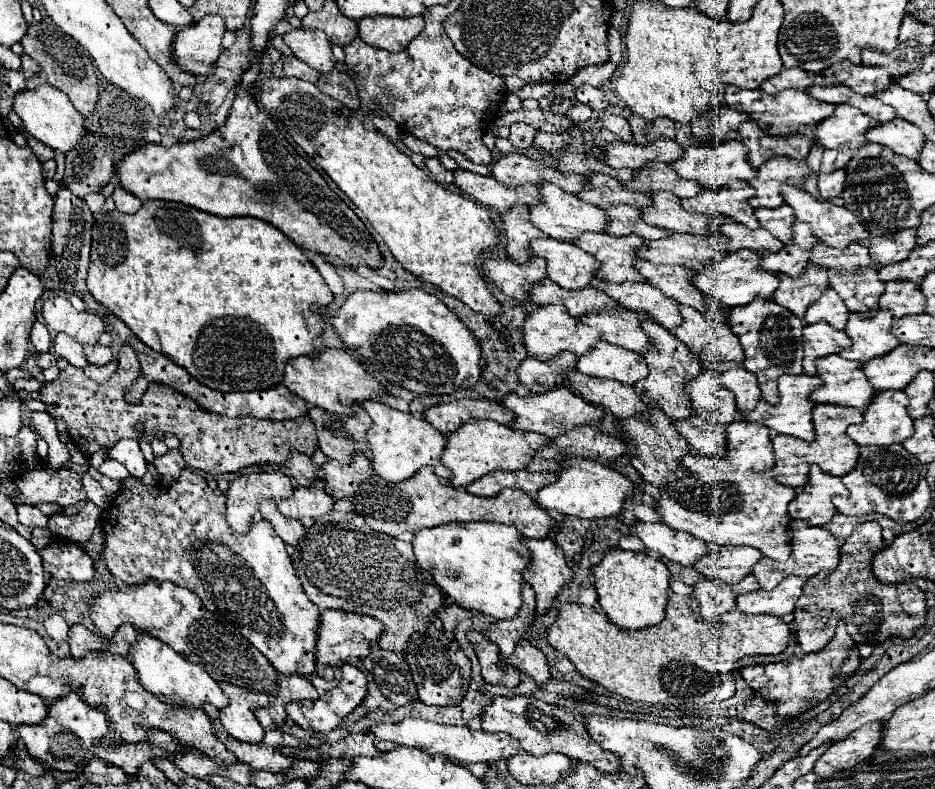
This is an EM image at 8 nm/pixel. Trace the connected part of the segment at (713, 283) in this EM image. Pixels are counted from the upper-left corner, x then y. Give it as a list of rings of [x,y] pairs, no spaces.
[[[743,251],[743,253],[729,253],[713,269],[695,271],[695,285],[699,287],[699,291],[721,299],[727,307],[739,307],[739,305],[751,303],[757,297],[773,299],[773,293],[779,287],[779,277],[761,269],[761,255],[759,253]]]

